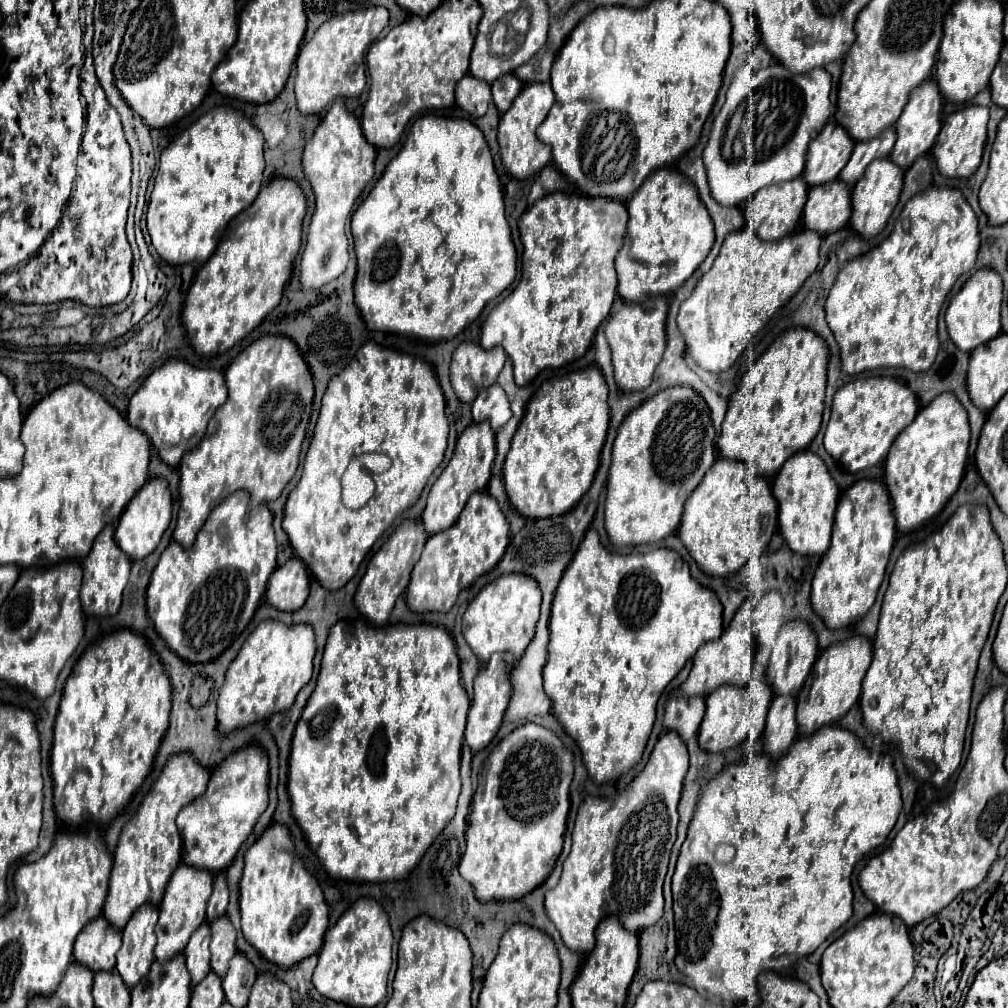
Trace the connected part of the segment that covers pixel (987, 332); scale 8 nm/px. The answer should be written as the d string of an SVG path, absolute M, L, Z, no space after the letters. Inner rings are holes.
M991 268L977 270L963 284L963 290L955 294L945 314L949 338L953 340L953 344L959 346L961 350L971 352L983 342L995 338L1001 332L1001 302L1003 302L1003 278Z

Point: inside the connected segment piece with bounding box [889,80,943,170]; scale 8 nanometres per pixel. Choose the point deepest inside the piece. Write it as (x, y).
(918, 126)

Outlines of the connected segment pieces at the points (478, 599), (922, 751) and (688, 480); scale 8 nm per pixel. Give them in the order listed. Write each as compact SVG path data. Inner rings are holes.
M503 574L483 586L463 614L463 636L479 662L487 662L495 652L509 652L521 658L533 638L535 622L539 620L539 604L539 584L527 574Z
M965 504L959 506L957 512L947 520L943 532L941 532L941 548L939 550L921 550L917 552L917 558L905 560L905 552L897 558L897 564L893 568L891 580L889 580L889 588L885 594L885 608L881 608L881 618L879 618L879 630L875 636L875 656L873 662L865 674L862 684L861 712L863 712L863 724L867 726L867 730L873 736L879 736L887 742L897 742L899 750L905 758L907 768L921 780L929 780L935 786L943 786L947 782L947 778L959 768L961 762L961 754L963 754L963 740L965 740L965 728L967 728L967 718L969 718L969 702L971 702L971 688L973 688L973 678L975 678L975 670L977 670L977 660L981 654L981 648L987 640L991 622L993 622L993 614L997 608L997 602L1007 586L1007 566L1003 562L1003 548L999 546L999 536L995 534L991 520L989 520L989 512L985 506L979 504Z
M671 386L635 408L619 426L613 444L611 470L605 500L605 528L615 546L655 544L677 530L683 502L697 488L705 472L715 462L715 430L705 400L689 386Z

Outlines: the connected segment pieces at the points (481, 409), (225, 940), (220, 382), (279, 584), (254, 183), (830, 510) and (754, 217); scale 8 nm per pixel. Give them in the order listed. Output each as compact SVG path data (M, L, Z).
M493 384L493 386L481 390L473 402L471 412L473 412L475 422L489 420L493 430L501 428L511 418L509 400L507 400L505 390L499 384Z
M227 914L211 922L211 968L215 974L225 976L229 960L237 954L235 928Z
M171 358L151 372L143 380L137 394L133 394L127 408L127 420L131 426L147 432L165 464L177 468L183 454L193 450L203 440L209 420L225 402L227 384L223 372L195 368L181 358Z
M291 558L279 566L267 584L267 602L277 610L293 612L305 604L309 596L309 574L301 558Z
M215 106L177 135L161 152L159 172L147 208L147 230L157 254L169 264L203 264L215 252L229 222L247 210L263 184L263 134L243 112L231 106Z
M811 450L793 454L773 482L773 494L779 502L779 530L787 546L797 554L825 554L831 544L839 486L831 478L825 462Z
M801 176L791 182L781 182L779 186L767 186L767 190L759 190L759 194L755 194L755 198L751 200L745 212L751 224L751 230L755 230L755 234L759 234L759 238L763 240L775 240L795 232L803 214L803 206L807 202L807 192L809 192L809 186Z

